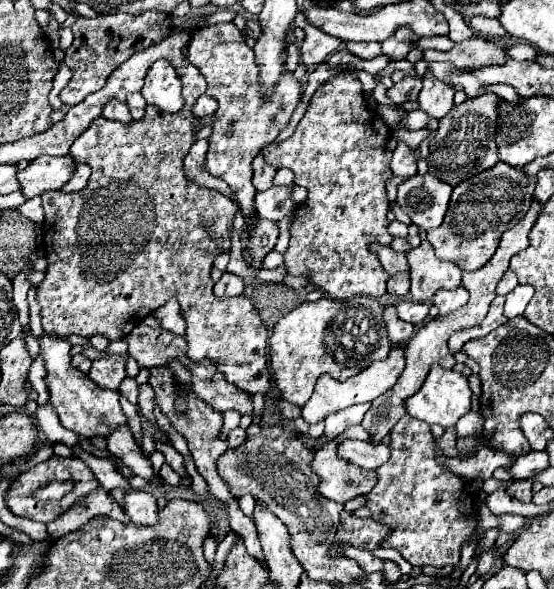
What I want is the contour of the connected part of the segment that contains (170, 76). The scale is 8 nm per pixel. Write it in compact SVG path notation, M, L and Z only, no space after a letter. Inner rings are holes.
M165 59L151 65L141 95L147 105L157 105L167 113L177 113L185 105L181 97L181 79Z

